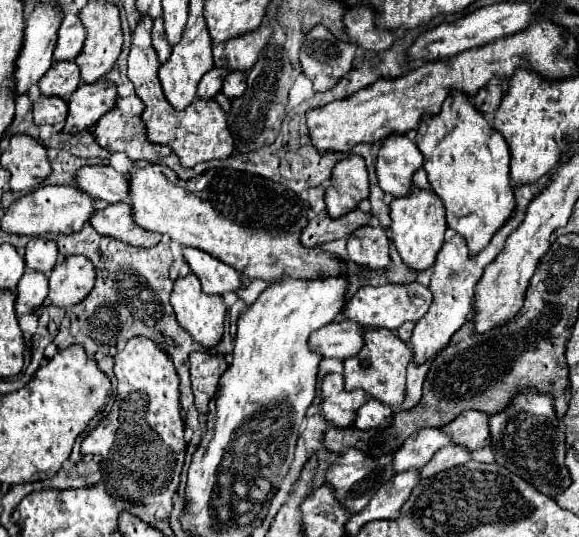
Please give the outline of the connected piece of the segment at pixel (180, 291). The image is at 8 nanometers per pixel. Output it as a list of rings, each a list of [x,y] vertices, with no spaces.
[[[186,275],[186,277],[178,277],[174,281],[174,291],[170,297],[170,303],[174,307],[176,319],[178,323],[196,339],[200,341],[204,347],[214,347],[224,331],[224,319],[226,319],[226,303],[222,297],[208,297],[202,289],[200,289],[200,281],[196,279],[196,275]]]

